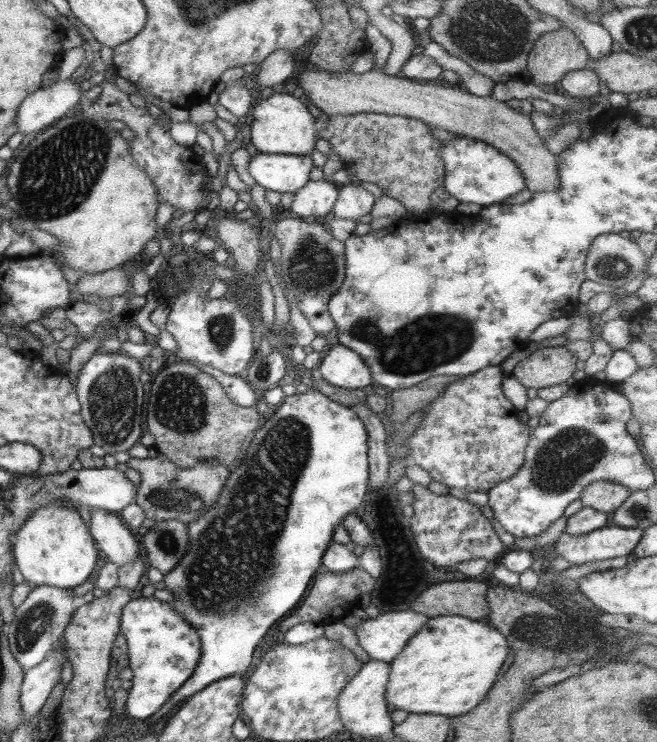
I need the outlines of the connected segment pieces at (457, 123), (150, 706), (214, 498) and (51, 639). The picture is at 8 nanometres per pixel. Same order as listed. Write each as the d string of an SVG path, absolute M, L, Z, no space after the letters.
M310 66L294 76L298 86L305 90L311 102L330 117L376 113L416 118L427 125L438 126L448 132L497 148L516 163L525 178L528 190L532 193L556 192L561 187L557 155L546 148L529 115L512 109L504 101L500 102L491 95L479 97L464 88L437 86L390 76L382 69L372 69L364 73L332 73Z
M139 596L126 604L121 616L121 633L127 638L134 683L128 691L124 712L146 721L194 674L202 656L202 641L198 631L176 612L171 603L154 596Z
M162 453L152 459L131 458L127 465L140 472L141 476L135 502L142 507L146 516L154 521L178 520L184 524L190 524L192 520L200 518L206 508L218 502L220 492L230 476L230 468L226 468L223 464L204 461L183 469Z
M33 586L27 598L15 608L14 619L8 625L9 647L22 668L32 668L42 662L62 641L66 627L75 612L76 596L73 588Z

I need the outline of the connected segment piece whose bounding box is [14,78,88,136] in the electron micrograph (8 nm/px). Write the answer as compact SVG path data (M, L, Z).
M58 79L53 85L30 94L22 100L16 113L17 131L26 136L42 132L64 117L69 108L76 106L81 96L86 94L87 87L88 84L81 80Z

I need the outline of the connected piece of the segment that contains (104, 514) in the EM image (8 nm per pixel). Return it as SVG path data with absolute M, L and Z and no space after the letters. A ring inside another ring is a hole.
M91 508L90 532L101 554L107 557L107 561L115 562L119 567L133 562L140 547L139 536L123 523L118 513L108 512L104 509Z

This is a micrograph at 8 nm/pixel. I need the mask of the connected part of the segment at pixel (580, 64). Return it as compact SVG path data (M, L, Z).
M569 29L544 33L528 55L527 69L534 84L555 84L573 70L587 68L590 56L580 39Z

